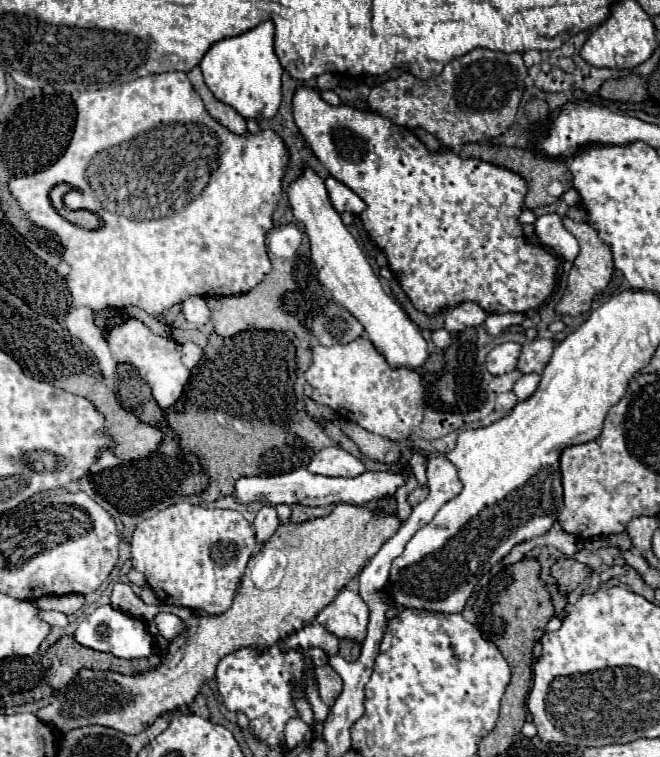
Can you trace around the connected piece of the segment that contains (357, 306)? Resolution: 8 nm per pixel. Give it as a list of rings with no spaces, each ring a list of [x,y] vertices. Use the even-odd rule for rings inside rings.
[[[307,170],[289,186],[287,192],[293,216],[303,224],[309,236],[311,260],[319,272],[319,282],[329,290],[333,300],[341,302],[363,324],[369,340],[377,346],[377,350],[393,368],[419,368],[429,358],[425,338],[421,336],[419,328],[407,318],[403,308],[381,288],[379,276],[375,274],[371,262],[343,224],[341,216],[333,210],[333,204],[329,202],[329,194],[325,190],[325,182],[313,170]]]

